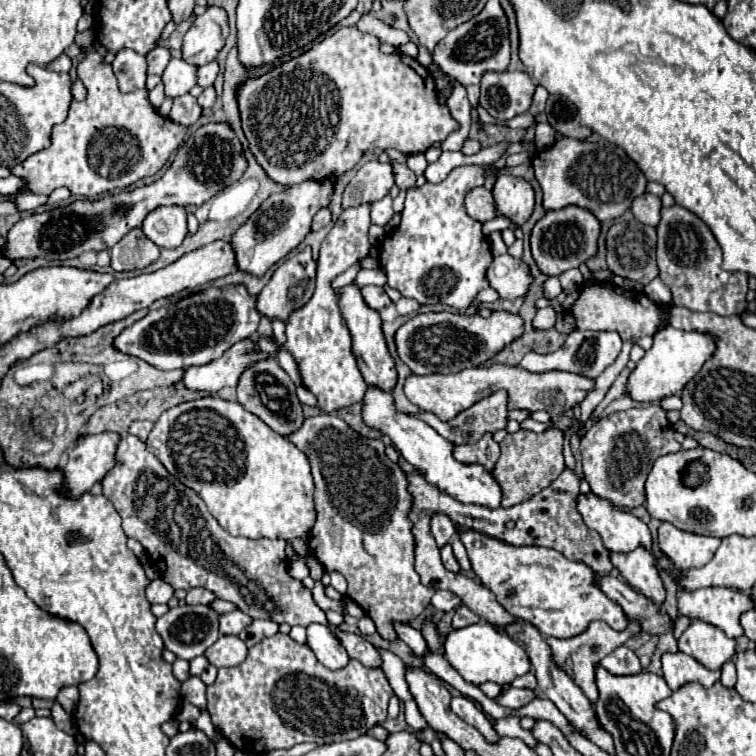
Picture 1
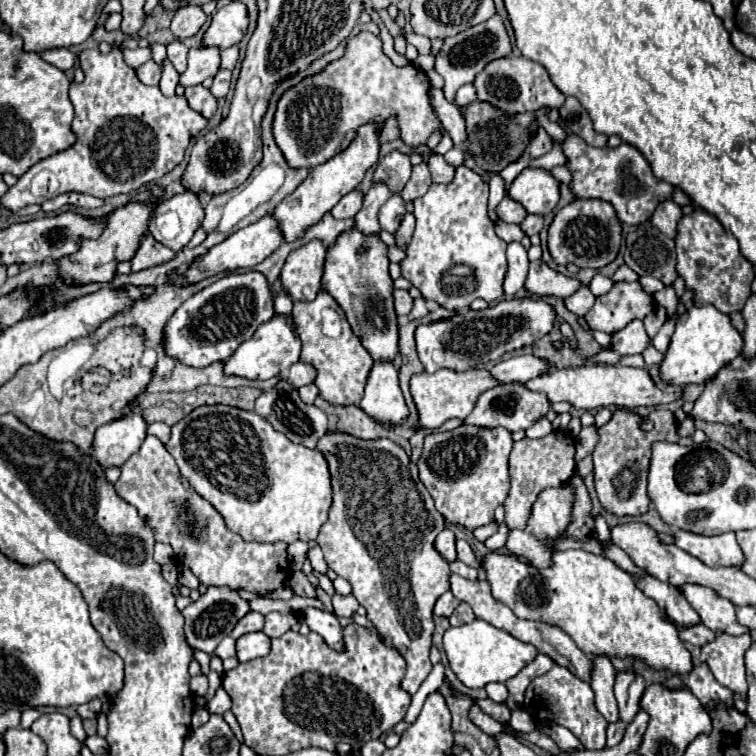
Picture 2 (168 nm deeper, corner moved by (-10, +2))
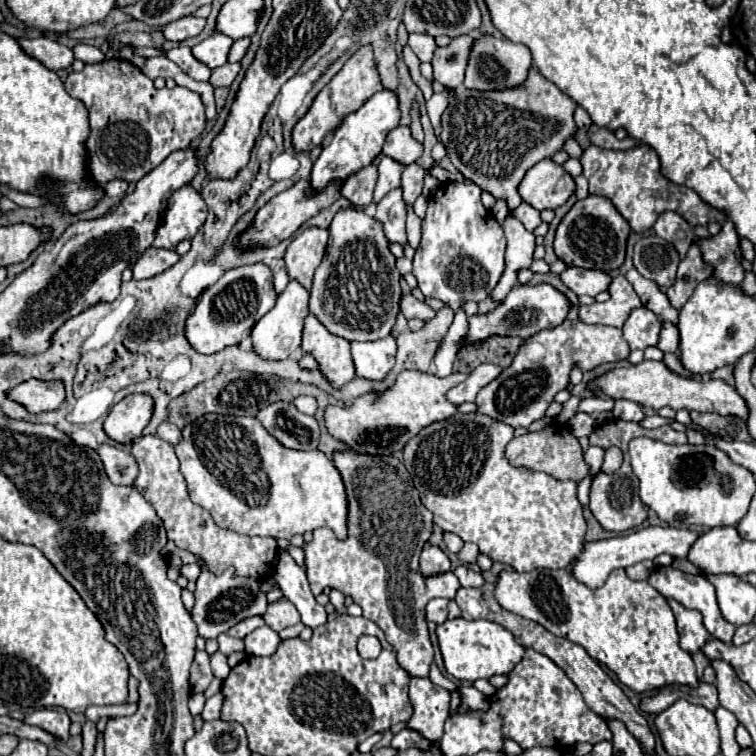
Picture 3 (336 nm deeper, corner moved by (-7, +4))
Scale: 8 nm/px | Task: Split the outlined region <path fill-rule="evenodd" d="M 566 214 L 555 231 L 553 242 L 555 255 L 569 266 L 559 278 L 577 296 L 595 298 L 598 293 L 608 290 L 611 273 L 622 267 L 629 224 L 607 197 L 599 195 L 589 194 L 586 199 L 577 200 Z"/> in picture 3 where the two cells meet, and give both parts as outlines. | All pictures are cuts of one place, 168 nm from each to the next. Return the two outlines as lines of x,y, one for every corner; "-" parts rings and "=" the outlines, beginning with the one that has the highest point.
589,194
586,199
577,200
566,214
555,231
553,249
557,258
569,267
616,273
626,258
630,228
613,203
607,197
=
569,267
560,273
559,278
577,296
595,298
598,293
608,290
610,276
611,274
598,270

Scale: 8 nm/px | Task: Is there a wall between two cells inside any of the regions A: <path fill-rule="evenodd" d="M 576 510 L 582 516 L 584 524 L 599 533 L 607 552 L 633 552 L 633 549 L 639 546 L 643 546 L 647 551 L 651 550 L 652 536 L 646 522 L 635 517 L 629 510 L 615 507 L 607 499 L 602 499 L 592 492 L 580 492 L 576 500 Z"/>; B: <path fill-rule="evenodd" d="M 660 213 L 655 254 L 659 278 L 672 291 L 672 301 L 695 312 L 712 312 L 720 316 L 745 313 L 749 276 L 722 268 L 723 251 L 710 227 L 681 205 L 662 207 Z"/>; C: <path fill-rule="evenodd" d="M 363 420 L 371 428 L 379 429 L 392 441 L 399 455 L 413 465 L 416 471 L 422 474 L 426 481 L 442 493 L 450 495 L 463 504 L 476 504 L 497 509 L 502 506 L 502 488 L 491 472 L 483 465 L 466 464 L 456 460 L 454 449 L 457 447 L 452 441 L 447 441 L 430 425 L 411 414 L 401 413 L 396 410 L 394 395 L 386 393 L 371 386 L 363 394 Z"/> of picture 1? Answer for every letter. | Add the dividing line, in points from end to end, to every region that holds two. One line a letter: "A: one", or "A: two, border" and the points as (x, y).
A: one
B: one
C: one

